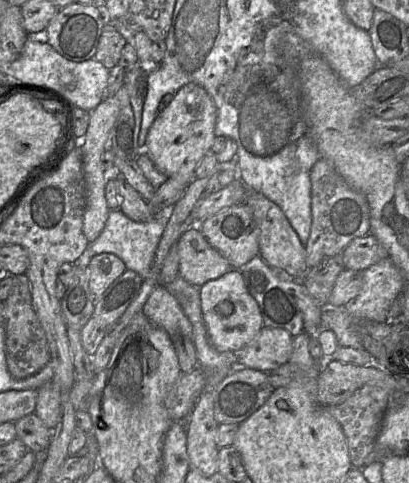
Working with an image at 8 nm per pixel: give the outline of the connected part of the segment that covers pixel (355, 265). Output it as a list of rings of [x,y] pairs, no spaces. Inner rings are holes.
[[[371,233],[353,239],[342,251],[345,269],[365,270],[381,259],[388,257],[388,252]]]

